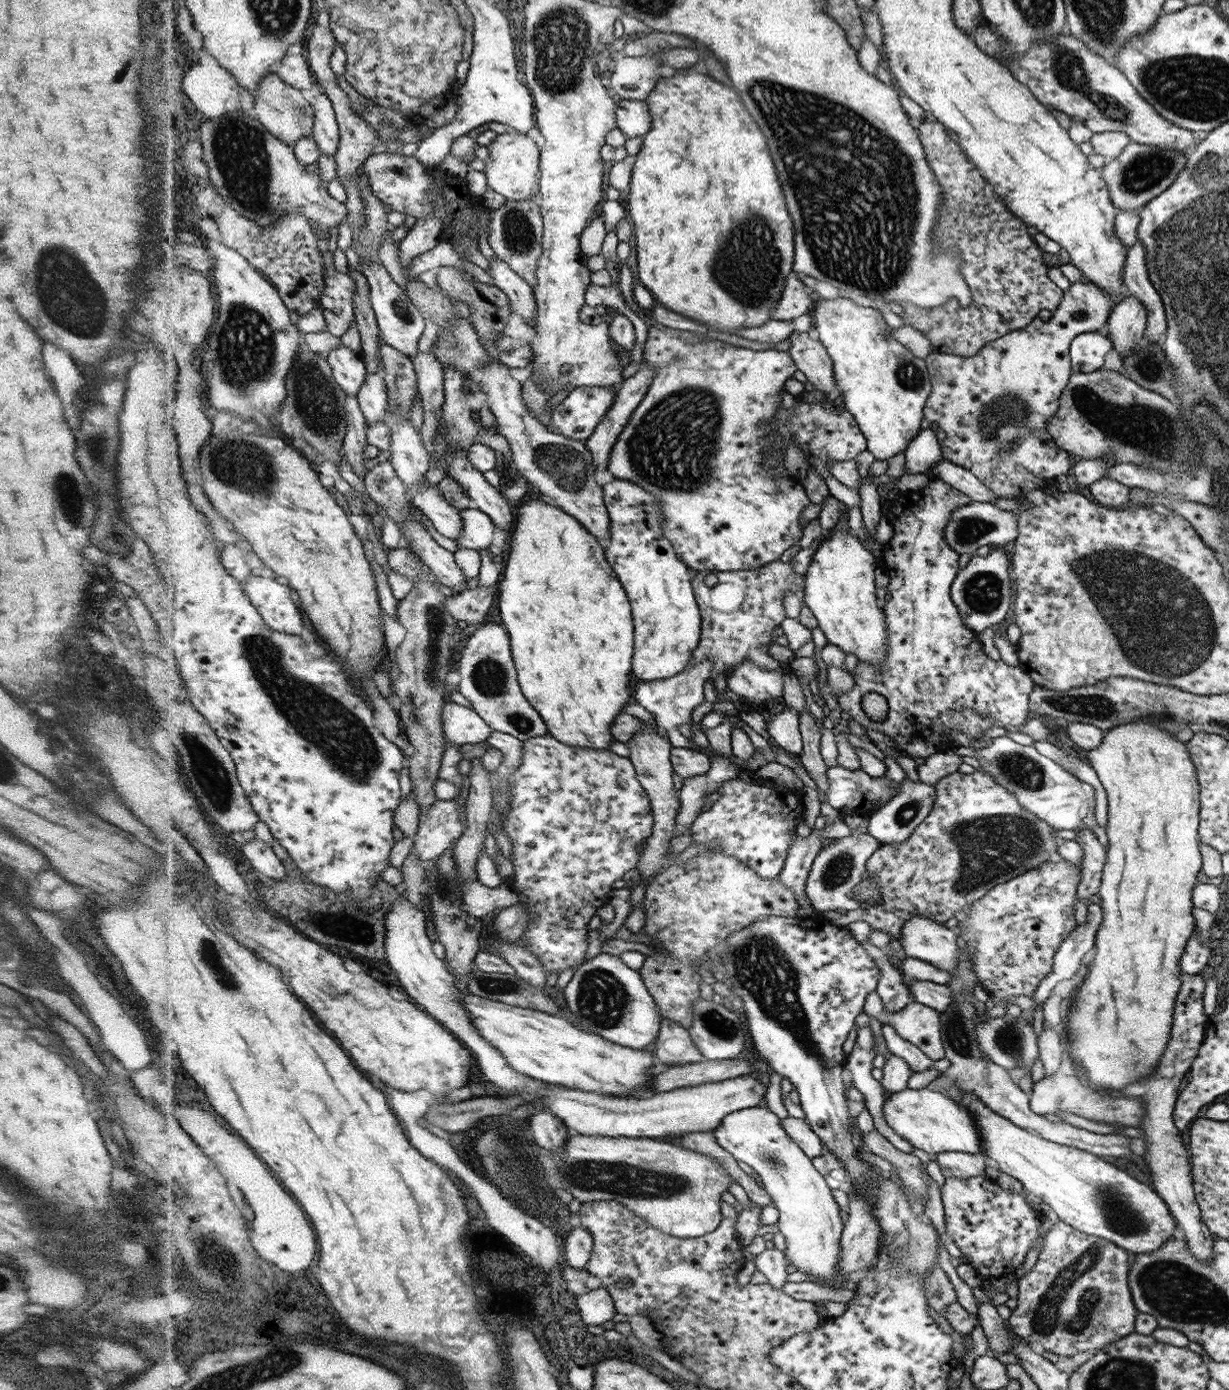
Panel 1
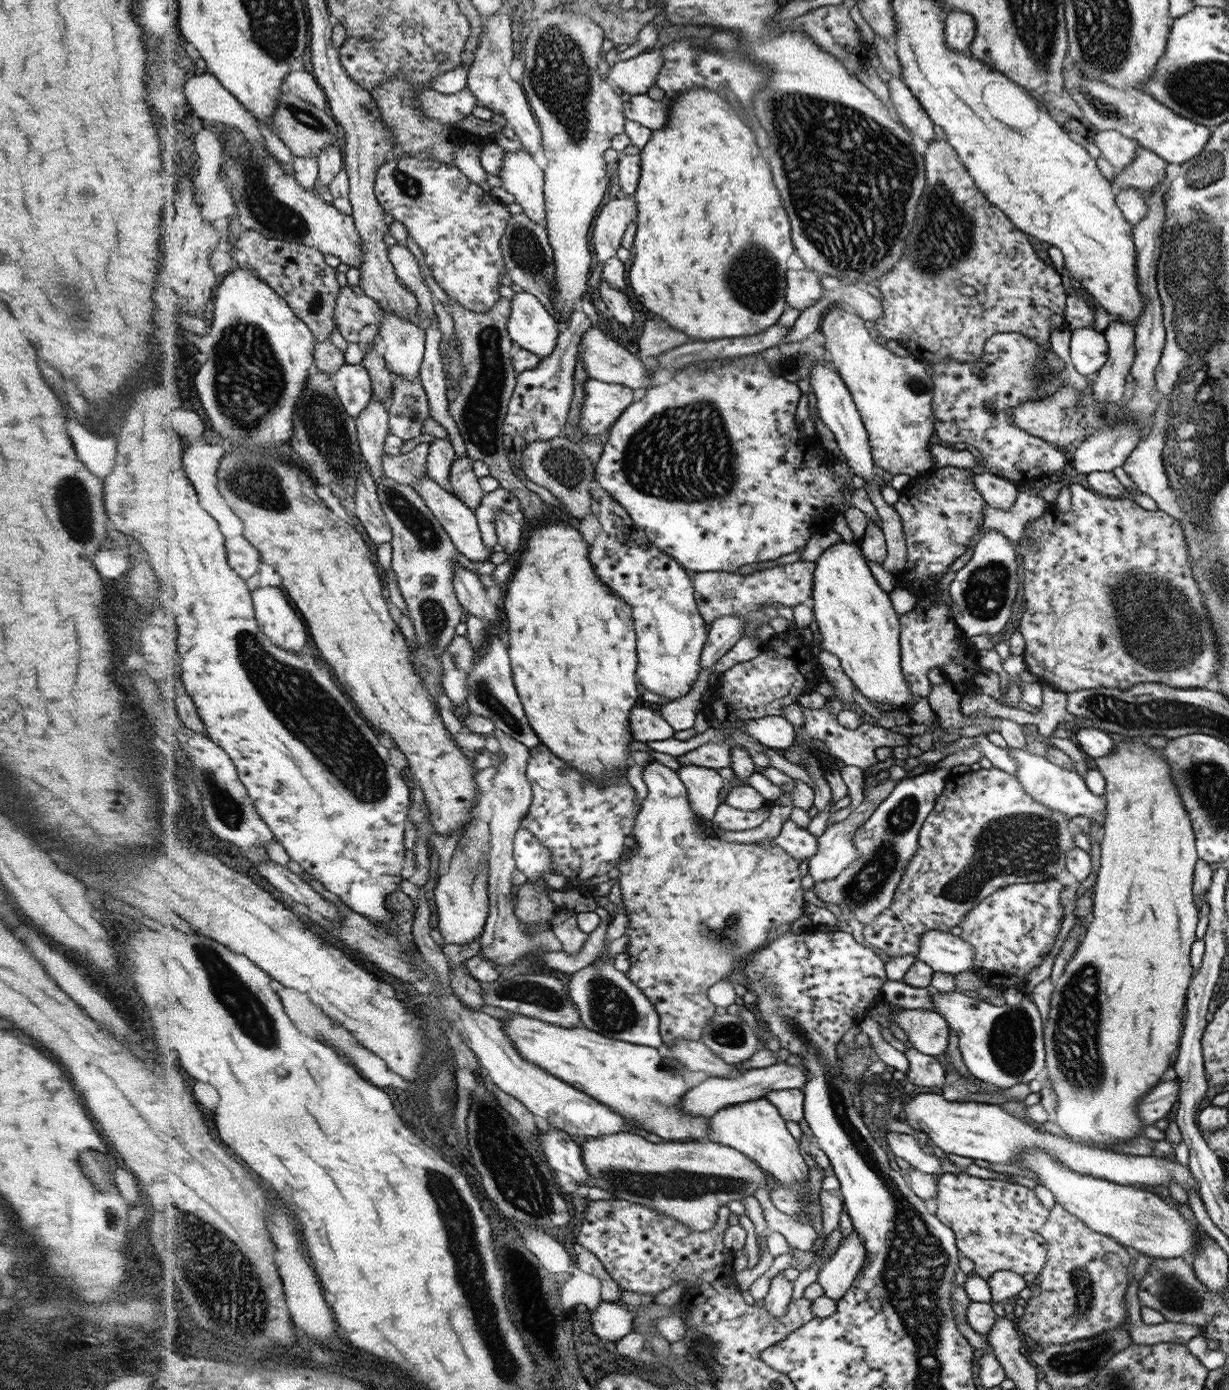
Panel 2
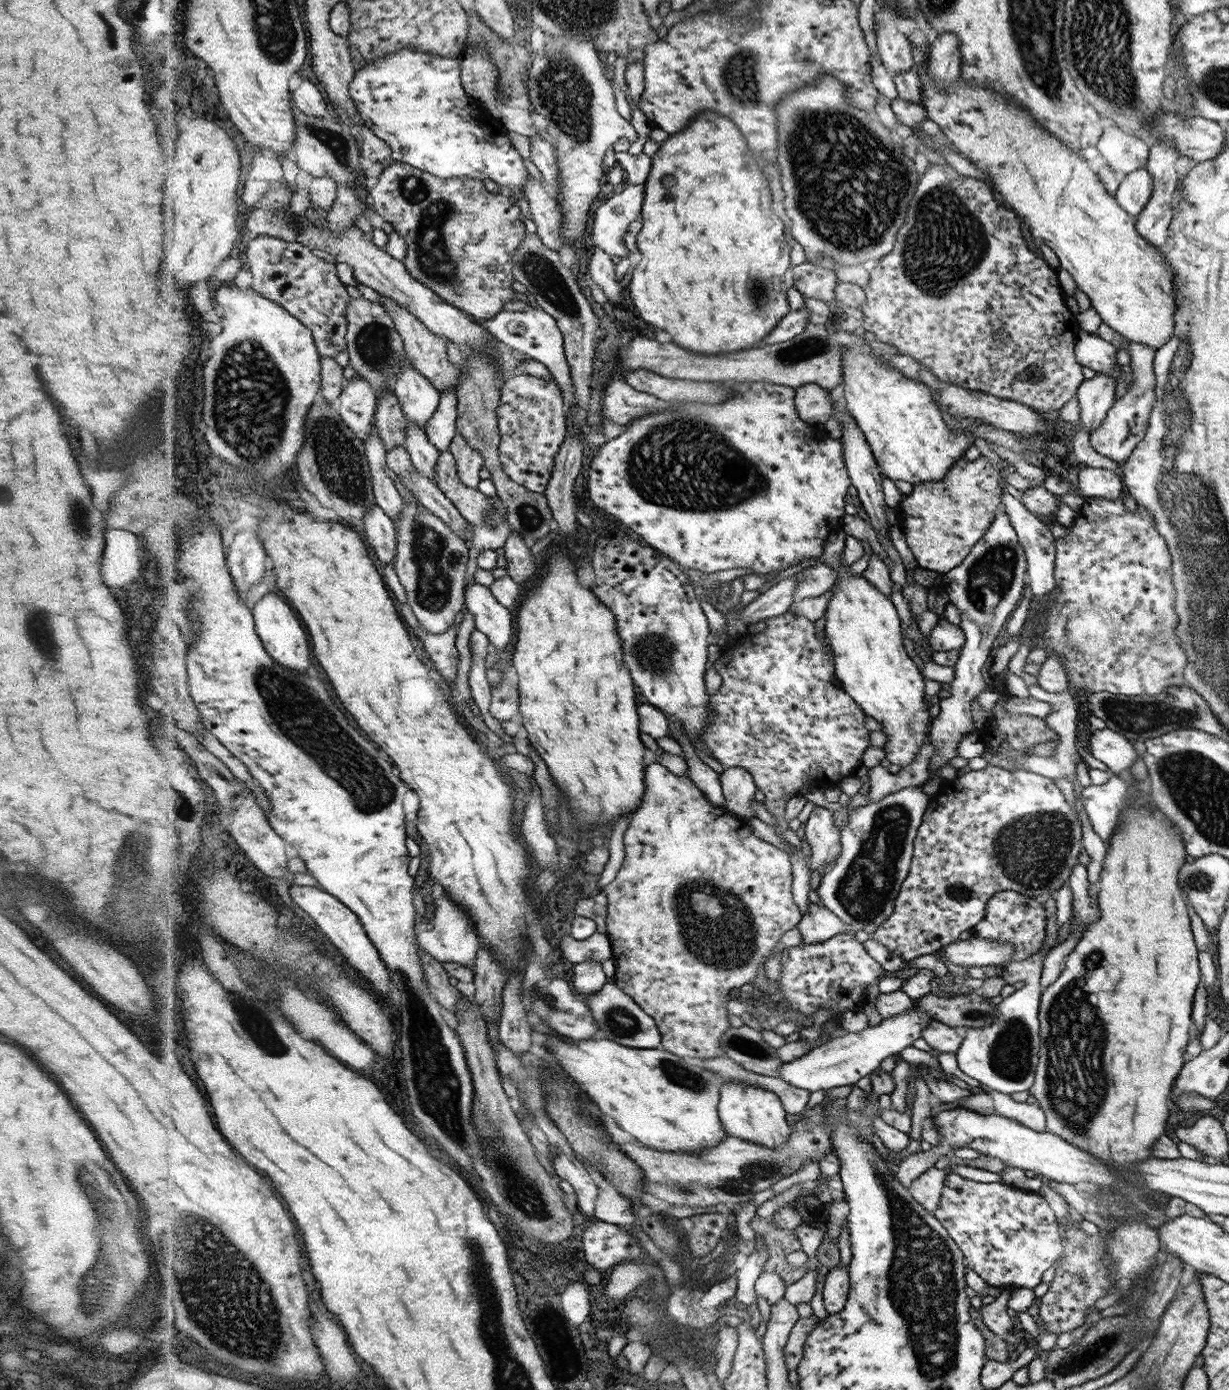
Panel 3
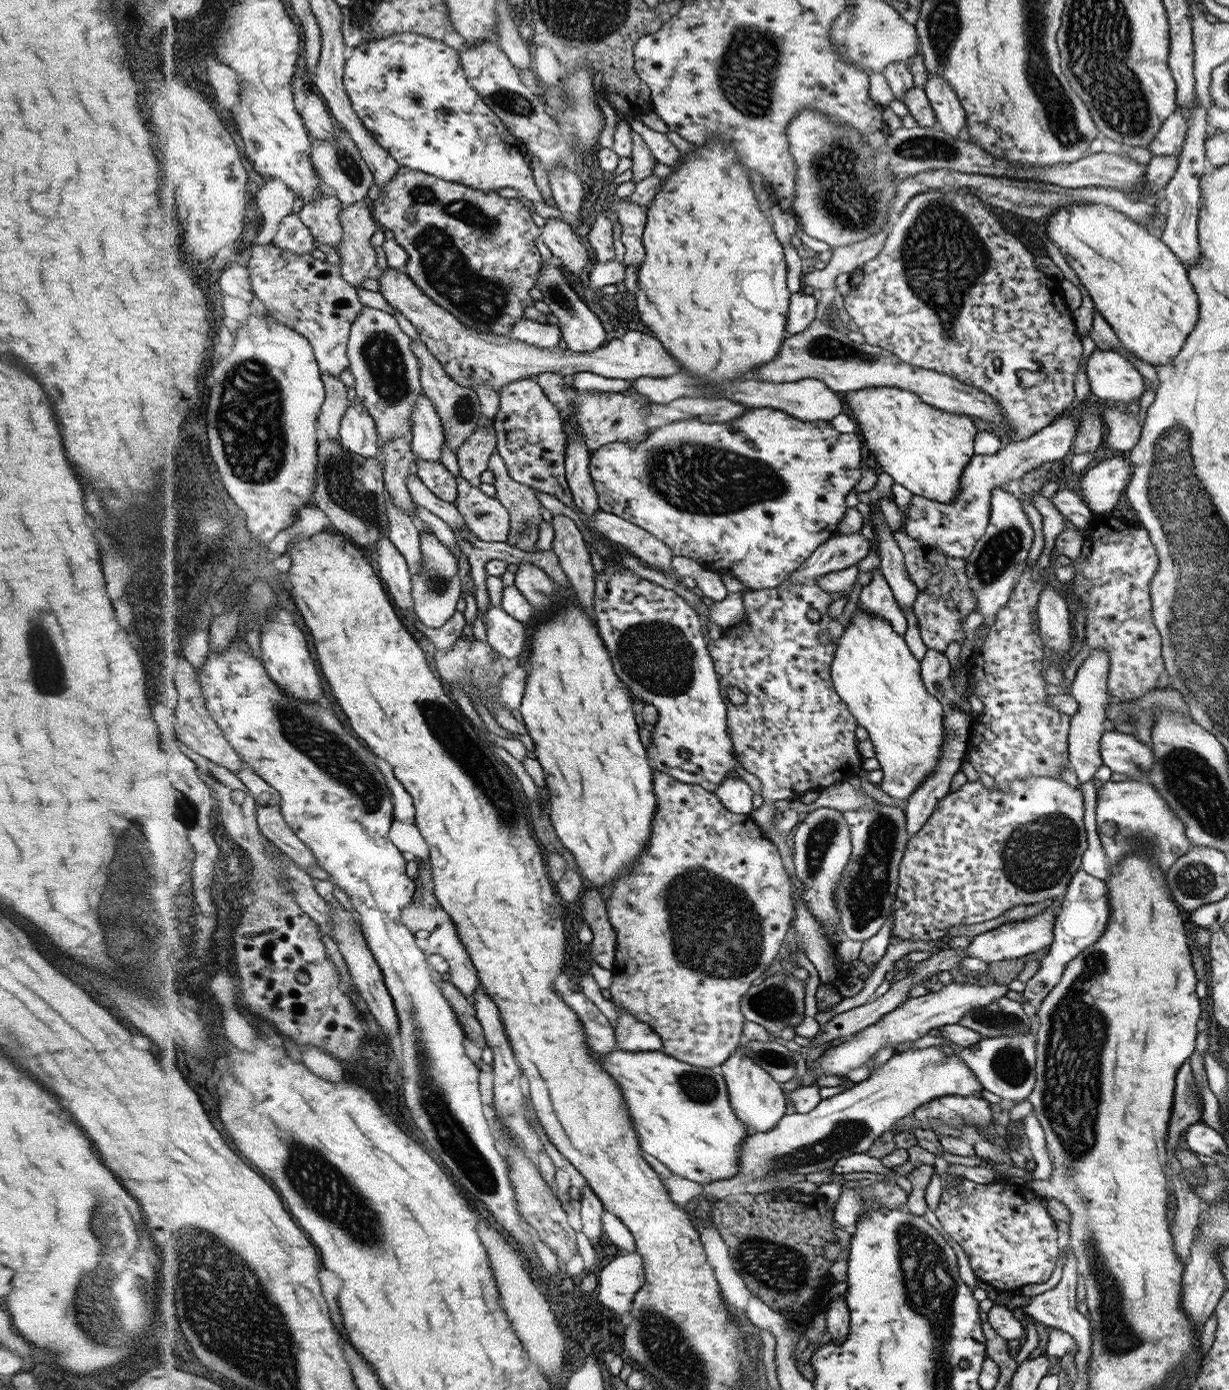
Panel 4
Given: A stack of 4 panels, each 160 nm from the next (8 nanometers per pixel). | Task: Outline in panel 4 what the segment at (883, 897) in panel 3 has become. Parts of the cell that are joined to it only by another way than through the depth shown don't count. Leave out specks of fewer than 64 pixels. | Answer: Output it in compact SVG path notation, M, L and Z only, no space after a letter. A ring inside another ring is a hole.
M903 805L852 809L843 812L851 831L851 860L835 890L835 903L847 939L866 942L875 936L893 912L899 887L899 866L909 841Z

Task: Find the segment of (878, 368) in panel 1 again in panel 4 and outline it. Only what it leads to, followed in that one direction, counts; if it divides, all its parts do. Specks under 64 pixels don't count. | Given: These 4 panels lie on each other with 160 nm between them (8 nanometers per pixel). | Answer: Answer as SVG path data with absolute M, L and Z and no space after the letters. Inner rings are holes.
M868 387L854 391L845 401L846 410L852 410L859 422L867 452L876 454L876 460L896 484L902 484L913 495L949 503L956 498L962 485L963 470L975 457L974 442L979 423L967 415L952 414L926 403L914 391L900 387Z

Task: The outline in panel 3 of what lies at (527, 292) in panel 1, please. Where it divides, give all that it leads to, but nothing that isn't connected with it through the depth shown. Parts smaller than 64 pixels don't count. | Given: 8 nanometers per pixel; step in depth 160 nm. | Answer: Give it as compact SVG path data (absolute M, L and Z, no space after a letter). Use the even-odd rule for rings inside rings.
M528 304L528 307L520 312L502 310L502 312L498 312L490 320L484 320L483 318L478 318L470 314L467 315L472 321L480 324L500 342L504 342L510 349L518 350L523 355L526 355L526 358L544 364L560 387L562 396L564 397L566 413L581 411L575 408L573 386L569 375L570 369L563 346L563 334L557 327L556 319L551 314L542 310L542 307L534 308Z

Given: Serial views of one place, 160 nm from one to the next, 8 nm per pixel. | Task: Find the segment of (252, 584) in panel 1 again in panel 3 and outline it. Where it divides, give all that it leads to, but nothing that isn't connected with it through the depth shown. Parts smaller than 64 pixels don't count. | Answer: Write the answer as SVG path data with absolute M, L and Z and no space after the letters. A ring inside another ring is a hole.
M269 592L255 603L254 613L257 620L257 630L274 660L282 662L282 666L292 668L296 672L312 670L313 643L310 639L310 632L304 628L302 620L298 618L294 608L284 598Z

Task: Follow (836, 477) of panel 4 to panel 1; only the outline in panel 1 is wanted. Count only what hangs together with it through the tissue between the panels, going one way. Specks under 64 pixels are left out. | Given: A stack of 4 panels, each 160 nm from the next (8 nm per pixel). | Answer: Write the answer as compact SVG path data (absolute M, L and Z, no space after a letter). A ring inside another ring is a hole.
M653 321L648 327L648 336L644 344L643 360L645 365L636 374L624 380L616 389L613 405L603 416L590 437L584 440L586 448L591 452L597 473L608 473L612 478L626 479L636 483L644 490L650 491L661 504L663 518L660 526L663 527L665 538L673 542L675 550L680 554L694 572L699 571L743 571L759 569L761 566L778 561L784 550L794 546L802 537L804 527L800 524L800 512L810 506L810 499L805 493L803 484L792 477L782 463L775 468L765 468L766 453L773 449L773 426L775 412L781 407L779 392L784 388L788 378L792 378L798 367L787 351L779 351L749 344L734 344L720 339L709 339L697 335L692 331L673 329Z

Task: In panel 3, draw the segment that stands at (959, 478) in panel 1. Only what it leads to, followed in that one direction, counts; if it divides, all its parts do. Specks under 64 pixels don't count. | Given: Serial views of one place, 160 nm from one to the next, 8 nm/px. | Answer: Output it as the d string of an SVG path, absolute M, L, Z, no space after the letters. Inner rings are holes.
M1007 490L1002 494L1001 510L1005 511L1008 518L1011 519L1011 525L1015 527L1021 545L1024 547L1024 550L1027 550L1028 578L1033 592L1032 594L1036 596L1050 594L1055 588L1055 538L1050 525L1043 523L1039 517L1034 516L1022 504L1021 500L1012 496Z

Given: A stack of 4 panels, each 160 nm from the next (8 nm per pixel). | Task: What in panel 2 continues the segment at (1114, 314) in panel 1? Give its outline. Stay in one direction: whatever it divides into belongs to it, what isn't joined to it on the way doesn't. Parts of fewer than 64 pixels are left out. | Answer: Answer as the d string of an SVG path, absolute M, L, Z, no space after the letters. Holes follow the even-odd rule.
M1112 320L1103 333L1110 347L1110 356L1103 368L1099 370L1098 378L1090 390L1097 401L1111 404L1129 395L1126 376L1131 372L1136 357L1135 326L1128 322Z

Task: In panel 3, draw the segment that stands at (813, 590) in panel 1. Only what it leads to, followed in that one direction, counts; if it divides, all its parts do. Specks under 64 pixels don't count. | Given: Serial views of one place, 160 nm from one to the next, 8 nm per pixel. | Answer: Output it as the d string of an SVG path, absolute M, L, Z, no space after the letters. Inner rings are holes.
M843 530L831 534L818 558L837 574L825 611L825 638L833 654L839 685L864 714L882 725L888 741L884 746L886 758L903 767L914 761L920 747L929 741L935 714L926 712L922 674L902 646L902 628L894 604L868 578L862 573L854 574L843 561L847 535Z

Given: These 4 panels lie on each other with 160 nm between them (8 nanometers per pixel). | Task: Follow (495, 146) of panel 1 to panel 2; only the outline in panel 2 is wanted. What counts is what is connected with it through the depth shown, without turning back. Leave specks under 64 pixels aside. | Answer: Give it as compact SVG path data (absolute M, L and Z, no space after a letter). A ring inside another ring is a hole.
M527 149L506 152L498 174L502 187L510 193L532 222L546 222L547 198L544 198L544 172L536 166Z

